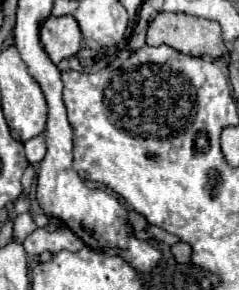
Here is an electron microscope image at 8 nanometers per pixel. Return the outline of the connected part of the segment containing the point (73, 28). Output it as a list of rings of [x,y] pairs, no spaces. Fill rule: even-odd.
[[[49,16],[41,26],[43,48],[55,64],[77,54],[81,40],[81,30],[73,16]]]

